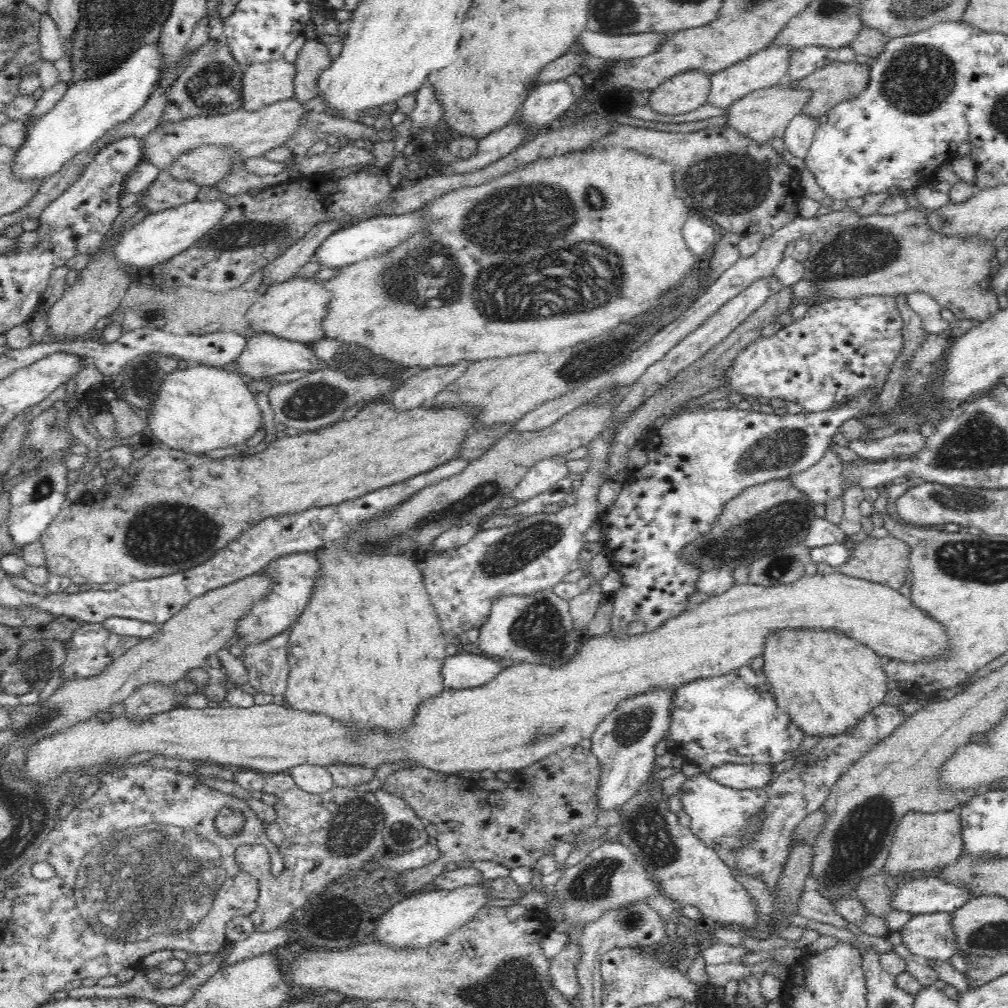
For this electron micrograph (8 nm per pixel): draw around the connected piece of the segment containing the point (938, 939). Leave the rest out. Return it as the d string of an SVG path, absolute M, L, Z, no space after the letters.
M952 913L913 915L900 932L902 943L906 944L911 956L920 961L927 958L930 958L930 960L945 961L959 952L958 945L956 945L956 933L952 931Z

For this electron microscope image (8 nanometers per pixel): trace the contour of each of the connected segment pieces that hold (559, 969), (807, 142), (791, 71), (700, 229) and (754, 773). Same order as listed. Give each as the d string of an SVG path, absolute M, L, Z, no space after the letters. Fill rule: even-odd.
M565 944L564 948L549 962L549 973L551 974L552 986L567 997L567 1000L575 999L580 992L578 977L576 976L576 965L579 963L582 948L578 945Z
M797 114L788 123L784 136L785 147L794 157L805 160L818 129L818 119L807 114Z
M804 46L794 49L789 58L787 74L794 80L804 78L819 68L837 60L837 49Z
M695 214L688 217L684 223L683 237L688 248L694 253L696 265L703 265L715 244L714 228L704 222L702 216Z
M728 763L707 773L707 777L723 784L744 790L745 788L768 789L776 774L772 771L772 764L732 764Z

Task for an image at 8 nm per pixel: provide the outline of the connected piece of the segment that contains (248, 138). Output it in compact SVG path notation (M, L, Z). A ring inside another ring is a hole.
M296 99L275 102L260 110L248 111L241 108L221 115L206 115L162 123L152 133L141 140L143 161L168 171L174 162L188 152L212 145L220 149L232 149L240 161L252 157L262 157L268 150L285 146L292 135L298 134L298 125L306 110L304 102Z

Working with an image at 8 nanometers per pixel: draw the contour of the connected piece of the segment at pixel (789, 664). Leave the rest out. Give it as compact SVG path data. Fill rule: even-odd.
M773 631L767 637L763 657L764 676L780 710L810 736L823 738L854 730L890 691L876 652L838 631Z

